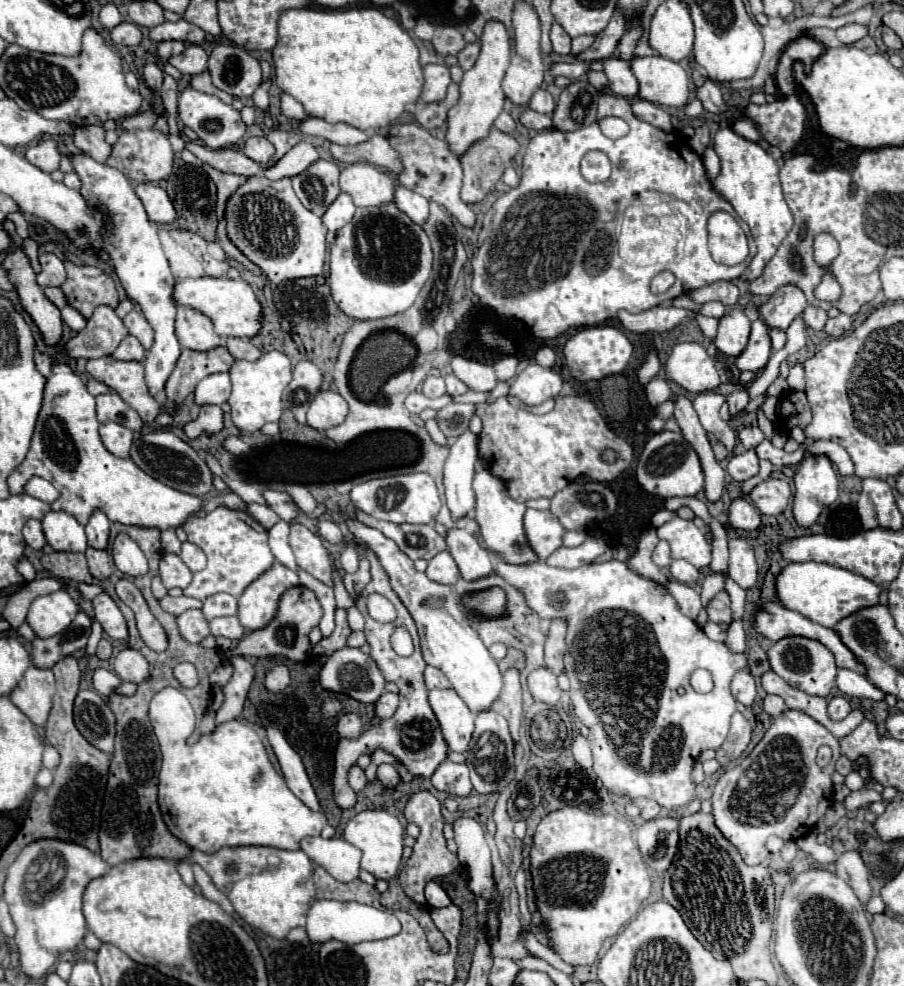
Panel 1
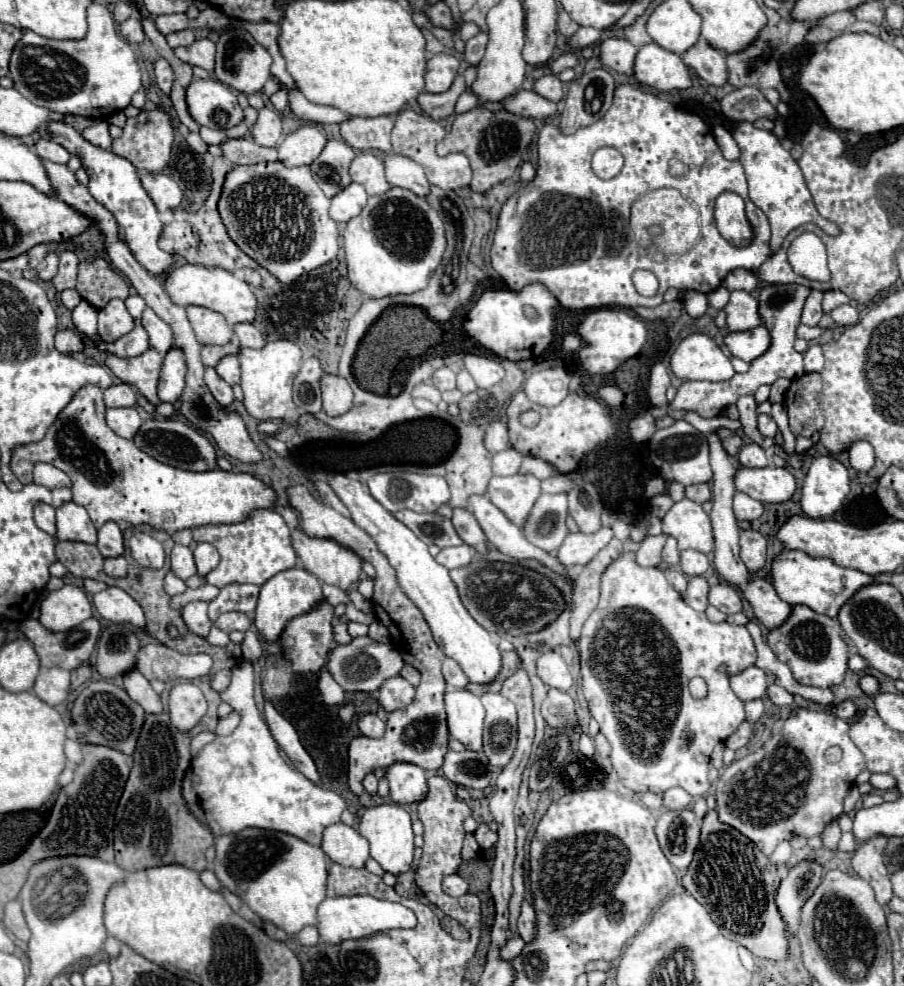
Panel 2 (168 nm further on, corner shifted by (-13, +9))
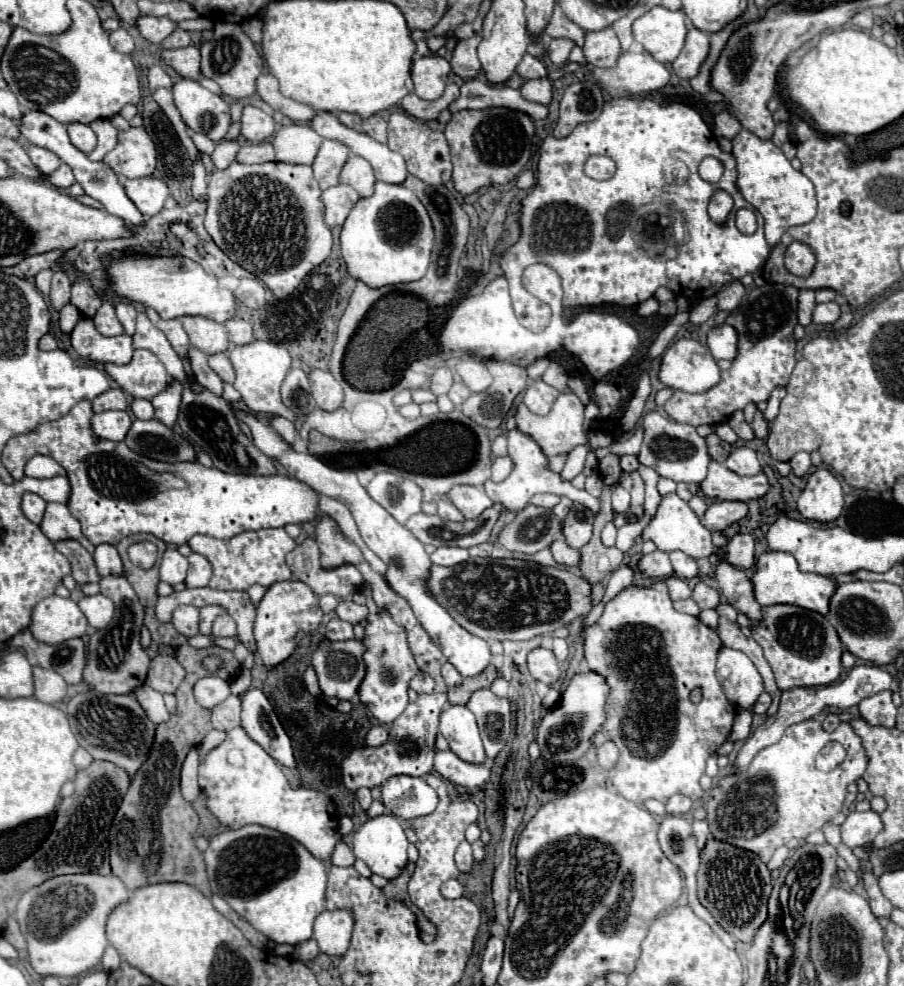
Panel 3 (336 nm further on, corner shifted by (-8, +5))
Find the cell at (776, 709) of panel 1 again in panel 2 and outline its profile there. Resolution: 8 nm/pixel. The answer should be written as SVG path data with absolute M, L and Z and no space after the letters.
M769 685L767 695L769 695L769 699L771 699L777 707L785 707L785 705L791 705L791 703L793 703L793 695L791 695L787 689L779 687L779 685Z

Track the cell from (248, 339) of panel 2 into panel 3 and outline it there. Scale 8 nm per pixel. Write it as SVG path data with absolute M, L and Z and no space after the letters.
M234 317L234 319L226 321L224 327L226 327L226 331L230 333L232 343L236 343L236 345L246 345L246 343L252 343L252 341L254 341L250 323L244 321L244 319L240 319L240 317Z

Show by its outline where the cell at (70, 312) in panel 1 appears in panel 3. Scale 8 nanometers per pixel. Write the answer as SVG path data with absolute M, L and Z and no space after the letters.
M82 317L70 337L72 337L74 351L84 359L90 359L96 363L110 361L116 365L126 365L134 353L132 337L128 337L126 333L116 337L104 337L96 331L92 319Z

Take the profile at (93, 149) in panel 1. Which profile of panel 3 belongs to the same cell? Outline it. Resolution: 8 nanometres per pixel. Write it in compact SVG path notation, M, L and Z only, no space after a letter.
M68 123L66 127L68 127L68 135L70 135L72 145L78 147L82 153L90 155L96 147L94 131L88 125L82 125L82 123Z

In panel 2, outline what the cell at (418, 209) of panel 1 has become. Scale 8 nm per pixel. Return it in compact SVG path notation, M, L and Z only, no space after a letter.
M387 155L385 171L387 171L387 181L395 187L409 189L419 197L427 197L431 191L431 183L423 175L423 167L419 167L419 163L411 161L409 157Z

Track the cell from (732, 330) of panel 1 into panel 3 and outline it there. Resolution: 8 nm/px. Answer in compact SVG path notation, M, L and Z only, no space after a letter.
M740 281L726 283L726 287L722 287L722 289L718 291L718 295L716 295L718 307L720 307L722 311L728 311L728 313L736 311L738 305L740 305L740 301L742 301L742 297L744 297L744 293L746 293L746 287L744 287Z

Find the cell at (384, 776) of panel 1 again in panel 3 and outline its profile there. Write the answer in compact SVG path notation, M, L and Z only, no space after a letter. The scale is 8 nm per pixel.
M396 775L382 783L382 803L400 819L416 819L436 809L438 795L422 777Z

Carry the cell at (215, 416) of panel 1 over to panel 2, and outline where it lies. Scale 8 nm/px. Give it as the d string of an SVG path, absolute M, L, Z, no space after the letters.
M205 369L205 383L211 391L211 395L217 399L217 403L223 403L223 407L233 403L233 391L231 387L215 373L215 369Z

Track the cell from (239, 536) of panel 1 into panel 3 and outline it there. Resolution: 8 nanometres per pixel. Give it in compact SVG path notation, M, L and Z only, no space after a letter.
M278 527L278 529L260 529L260 531L246 531L240 533L232 539L214 539L214 537L206 537L206 535L194 535L188 545L192 547L192 551L204 555L210 565L212 565L212 579L210 579L210 587L212 589L220 589L220 591L246 591L248 587L260 583L264 587L270 587L272 583L278 581L288 581L292 577L284 557L288 551L292 551L296 547L296 541L292 537L288 537L288 533Z

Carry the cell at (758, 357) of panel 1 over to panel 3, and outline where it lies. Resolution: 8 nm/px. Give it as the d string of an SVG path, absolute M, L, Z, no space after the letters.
M718 325L708 333L708 349L714 359L734 359L738 353L736 331L730 325Z

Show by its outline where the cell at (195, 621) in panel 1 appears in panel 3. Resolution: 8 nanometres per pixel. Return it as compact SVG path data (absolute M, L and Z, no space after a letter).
M180 605L172 613L172 625L184 637L198 635L198 609L192 605Z

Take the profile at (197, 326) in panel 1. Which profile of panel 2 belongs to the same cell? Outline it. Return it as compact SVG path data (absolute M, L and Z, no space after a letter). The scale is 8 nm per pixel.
M187 307L189 323L203 345L225 345L233 337L231 325L227 325L225 317L217 311L205 309L205 307Z

